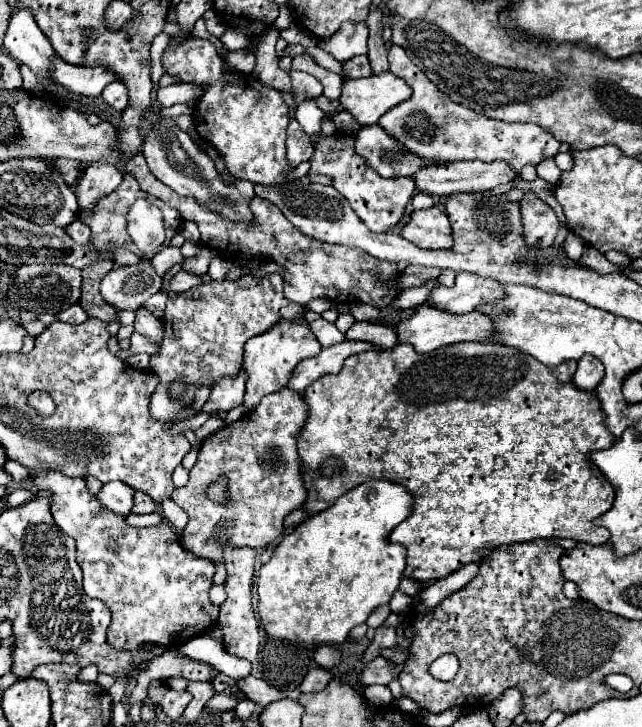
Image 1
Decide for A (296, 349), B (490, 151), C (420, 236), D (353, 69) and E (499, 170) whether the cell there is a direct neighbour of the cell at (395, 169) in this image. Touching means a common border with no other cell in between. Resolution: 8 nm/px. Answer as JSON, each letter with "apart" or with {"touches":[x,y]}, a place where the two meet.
{"A":"apart","B":{"touches":[403,146]},"C":"apart","D":"apart","E":{"touches":[421,167]}}

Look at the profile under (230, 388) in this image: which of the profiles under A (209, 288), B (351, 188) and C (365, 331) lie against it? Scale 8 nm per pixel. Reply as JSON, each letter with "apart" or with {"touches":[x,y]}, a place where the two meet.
{"A":{"touches":[225,378]},"B":"apart","C":"apart"}

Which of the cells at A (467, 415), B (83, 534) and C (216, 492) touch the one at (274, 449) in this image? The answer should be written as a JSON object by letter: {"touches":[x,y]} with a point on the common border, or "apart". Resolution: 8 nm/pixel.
{"A":{"touches":[297,450]},"B":{"touches":[196,555]},"C":{"touches":[212,485]}}

